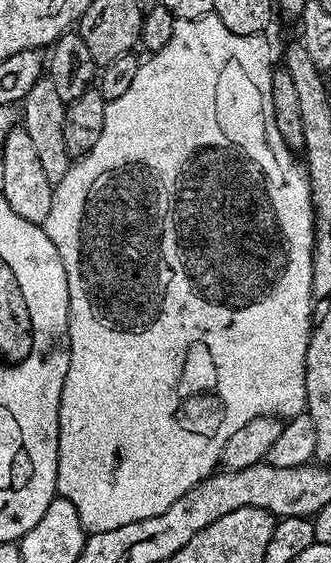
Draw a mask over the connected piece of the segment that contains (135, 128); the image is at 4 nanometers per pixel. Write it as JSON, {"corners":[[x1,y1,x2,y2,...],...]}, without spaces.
{"corners":[[217,16,198,17,192,21,176,20,173,27,173,39,165,43,165,47,157,55,148,56,145,61,146,67,137,71,137,79,129,83,129,91,121,95,121,99,113,99,107,102,105,111,105,127,101,127,101,139,93,143,93,147,87,154,78,158,72,164,71,170,61,179,59,185,53,189,53,205,49,207,49,215,43,220,44,231,49,239,57,247,57,255,61,255,61,263,67,269,67,286,69,287,69,343,71,344,71,358,69,359,69,371,67,381,63,385,63,394,59,404,59,458,57,459,57,483,55,488,58,496,69,499,73,507,77,507,77,515,81,515,81,523,88,534,100,533,101,531,113,531,113,527,125,527,125,523,137,523,137,519,149,519,153,515,161,515,170,505,189,487,201,483,206,477,216,472,219,465,219,456,230,437,235,432,241,431,249,419,274,415,280,419,290,419,304,412,307,408,307,396,305,395,305,351,309,347,309,335,311,334,311,310,313,302,311,299,311,284,313,283,313,243,315,242,315,208,309,196,311,180,307,178,304,162,300,160,289,146,284,145,281,139,281,131,277,131,277,123,273,123,271,114,271,45,266,36,238,37,221,23]]}

